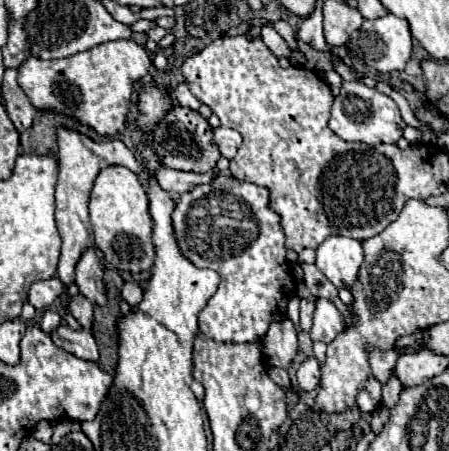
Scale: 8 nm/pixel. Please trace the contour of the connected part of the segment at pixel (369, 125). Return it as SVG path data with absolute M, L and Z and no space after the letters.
M375 88L369 90L369 118L365 122L351 122L343 112L341 94L333 102L329 128L347 142L365 142L369 146L377 144L395 144L405 130L399 106L385 94L379 94Z

